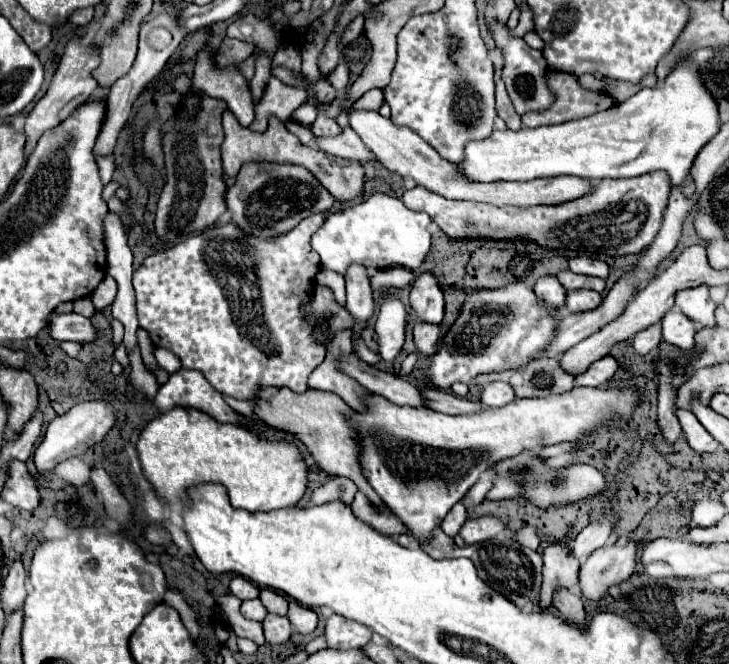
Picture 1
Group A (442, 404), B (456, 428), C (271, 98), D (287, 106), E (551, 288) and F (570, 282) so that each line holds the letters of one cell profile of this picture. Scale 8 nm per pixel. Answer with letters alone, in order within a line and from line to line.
A
B
C D
E
F

